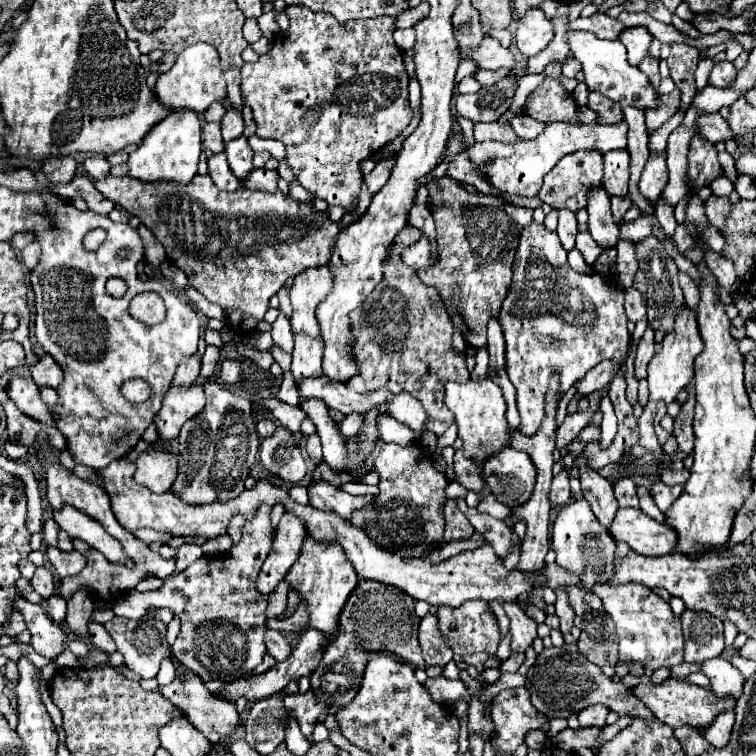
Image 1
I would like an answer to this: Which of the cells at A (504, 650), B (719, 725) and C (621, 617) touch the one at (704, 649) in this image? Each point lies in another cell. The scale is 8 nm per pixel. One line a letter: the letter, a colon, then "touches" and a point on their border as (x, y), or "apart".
A: apart
B: apart
C: touches (683, 637)

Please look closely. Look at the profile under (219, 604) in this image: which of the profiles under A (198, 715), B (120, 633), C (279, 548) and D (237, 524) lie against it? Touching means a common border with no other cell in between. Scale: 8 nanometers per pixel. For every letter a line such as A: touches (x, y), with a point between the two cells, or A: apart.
A: touches (195, 674)
B: touches (128, 617)
C: touches (261, 568)
D: touches (241, 534)

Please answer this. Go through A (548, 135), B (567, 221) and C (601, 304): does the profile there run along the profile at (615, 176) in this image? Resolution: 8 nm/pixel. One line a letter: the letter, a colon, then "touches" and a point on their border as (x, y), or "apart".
A: touches (614, 149)
B: apart
C: apart

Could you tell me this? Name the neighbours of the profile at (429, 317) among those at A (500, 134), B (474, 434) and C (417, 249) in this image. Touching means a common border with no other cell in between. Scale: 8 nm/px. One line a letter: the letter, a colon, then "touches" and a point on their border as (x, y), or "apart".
A: apart
B: touches (444, 395)
C: touches (407, 247)

